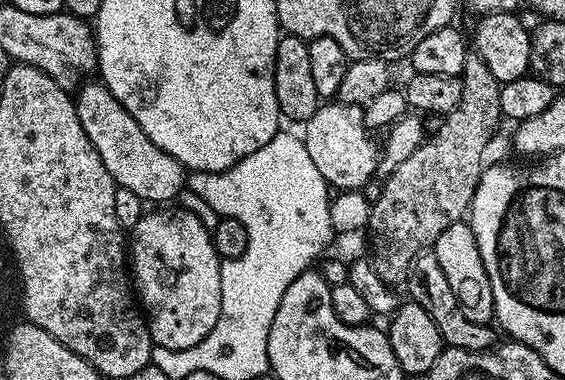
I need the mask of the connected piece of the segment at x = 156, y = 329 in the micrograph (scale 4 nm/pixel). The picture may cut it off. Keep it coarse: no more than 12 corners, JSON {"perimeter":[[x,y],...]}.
{"perimeter":[[176,207],[130,231],[153,346],[194,347],[222,311],[209,226]]}

